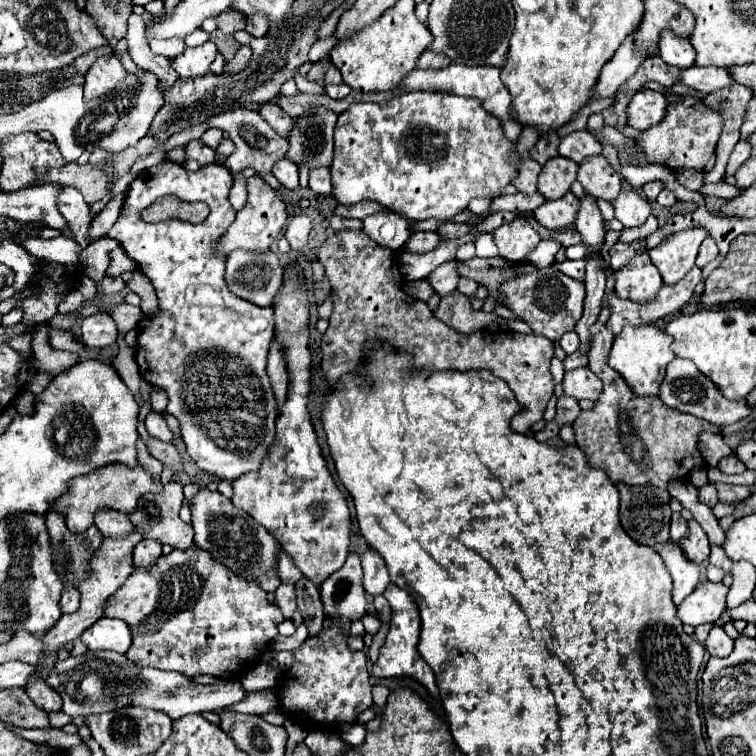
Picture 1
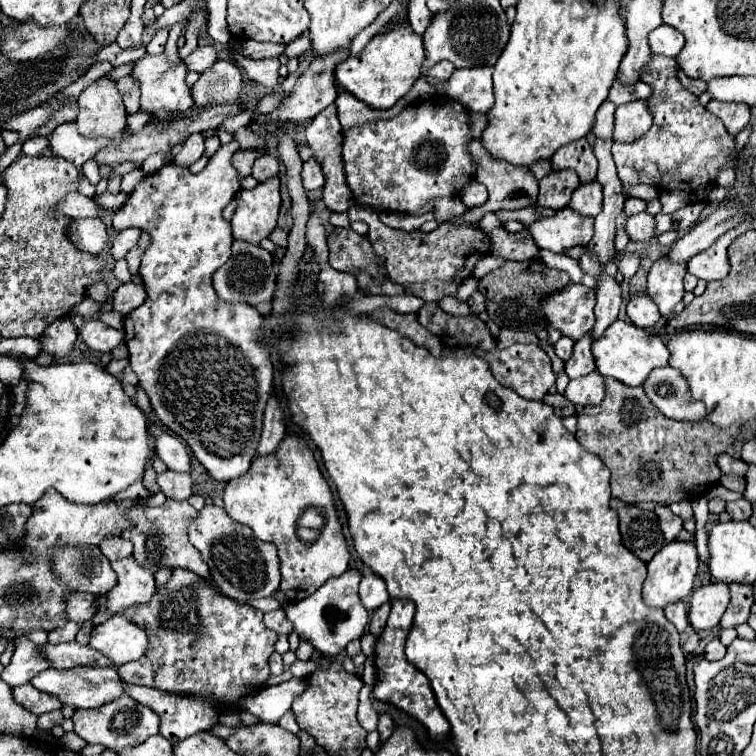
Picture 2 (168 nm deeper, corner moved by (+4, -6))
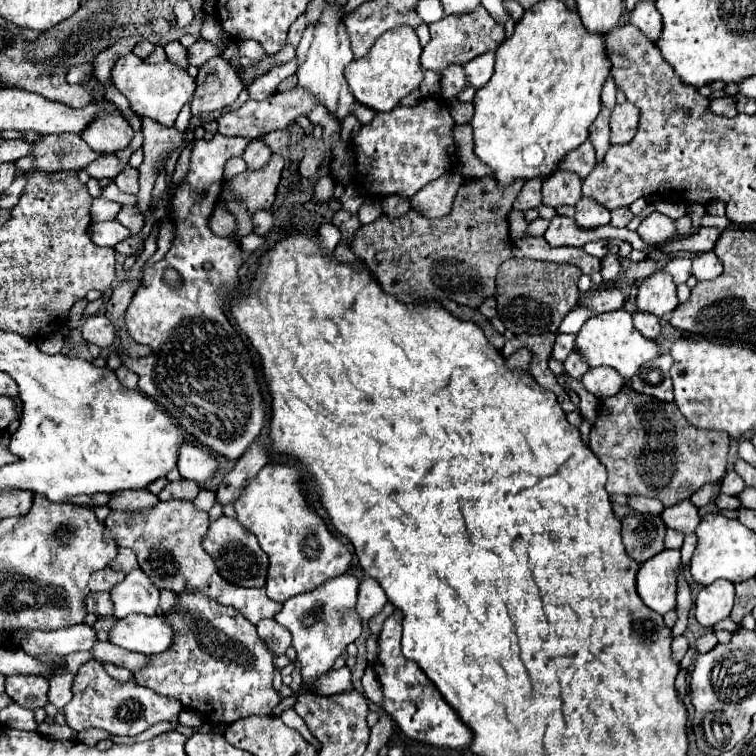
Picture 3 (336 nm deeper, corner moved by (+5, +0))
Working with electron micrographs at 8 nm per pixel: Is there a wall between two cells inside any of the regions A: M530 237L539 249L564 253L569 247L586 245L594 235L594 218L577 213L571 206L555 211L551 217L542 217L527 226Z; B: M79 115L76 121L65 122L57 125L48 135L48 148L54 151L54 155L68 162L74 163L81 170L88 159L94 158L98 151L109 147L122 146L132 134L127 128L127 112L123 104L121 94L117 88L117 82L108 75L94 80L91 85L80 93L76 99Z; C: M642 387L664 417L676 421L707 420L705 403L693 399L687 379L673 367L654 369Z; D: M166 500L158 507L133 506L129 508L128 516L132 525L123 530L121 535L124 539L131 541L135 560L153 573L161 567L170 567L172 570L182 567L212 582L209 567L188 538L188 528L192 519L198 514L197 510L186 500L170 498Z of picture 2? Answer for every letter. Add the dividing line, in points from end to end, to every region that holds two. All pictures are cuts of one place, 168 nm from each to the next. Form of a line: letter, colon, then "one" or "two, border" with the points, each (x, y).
A: one
B: two, border (76, 121), (77, 129), (87, 136), (115, 135), (126, 128)
C: one
D: one

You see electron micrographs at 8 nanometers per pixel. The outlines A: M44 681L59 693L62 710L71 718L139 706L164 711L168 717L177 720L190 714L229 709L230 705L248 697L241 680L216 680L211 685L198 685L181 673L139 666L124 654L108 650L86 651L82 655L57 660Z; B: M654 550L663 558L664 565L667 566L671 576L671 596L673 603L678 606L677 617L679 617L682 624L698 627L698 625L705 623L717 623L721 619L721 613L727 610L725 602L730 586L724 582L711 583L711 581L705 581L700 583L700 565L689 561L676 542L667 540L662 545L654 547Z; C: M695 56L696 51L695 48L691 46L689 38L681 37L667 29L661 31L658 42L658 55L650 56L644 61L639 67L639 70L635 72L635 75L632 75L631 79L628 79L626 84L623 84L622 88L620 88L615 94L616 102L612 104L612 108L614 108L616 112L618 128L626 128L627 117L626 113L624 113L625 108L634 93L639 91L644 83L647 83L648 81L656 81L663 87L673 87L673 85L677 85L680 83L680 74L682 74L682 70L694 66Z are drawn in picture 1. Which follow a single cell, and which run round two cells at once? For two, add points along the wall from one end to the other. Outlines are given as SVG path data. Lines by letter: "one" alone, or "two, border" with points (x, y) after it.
A: one
B: two, border (700, 583), (688, 595), (678, 606)
C: two, border (657, 55), (668, 64), (677, 66), (681, 70)

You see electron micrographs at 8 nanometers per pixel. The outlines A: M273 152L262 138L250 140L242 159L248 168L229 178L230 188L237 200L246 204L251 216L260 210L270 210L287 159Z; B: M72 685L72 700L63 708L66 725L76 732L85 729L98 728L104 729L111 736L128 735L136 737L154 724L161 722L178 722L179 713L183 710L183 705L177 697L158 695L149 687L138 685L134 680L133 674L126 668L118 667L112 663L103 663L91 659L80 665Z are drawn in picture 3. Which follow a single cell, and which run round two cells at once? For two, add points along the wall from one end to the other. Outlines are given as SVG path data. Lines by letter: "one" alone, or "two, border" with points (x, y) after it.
A: two, border (273, 152), (262, 166), (247, 169)
B: two, border (103, 664), (103, 668), (114, 678), (127, 679), (132, 676)

